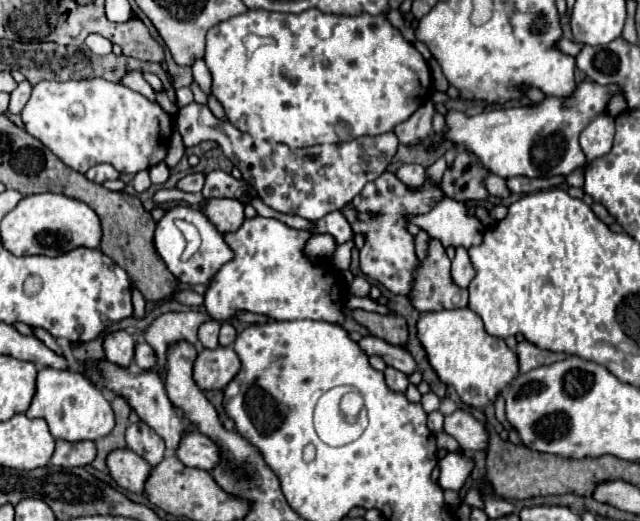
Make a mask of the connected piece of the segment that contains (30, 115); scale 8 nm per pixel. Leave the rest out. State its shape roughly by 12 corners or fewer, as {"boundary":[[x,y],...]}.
{"boundary":[[104,78],[38,82],[28,134],[82,174],[166,158],[172,116]]}

